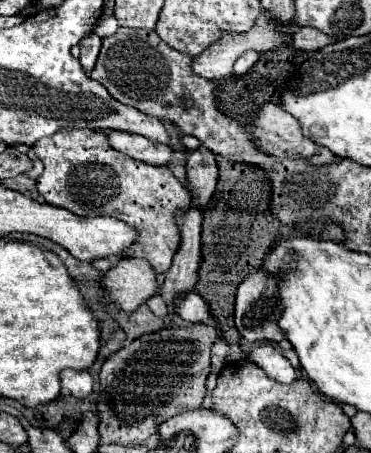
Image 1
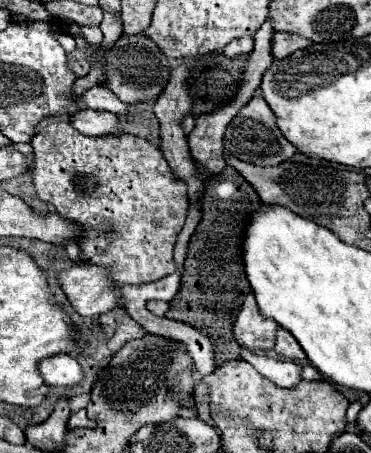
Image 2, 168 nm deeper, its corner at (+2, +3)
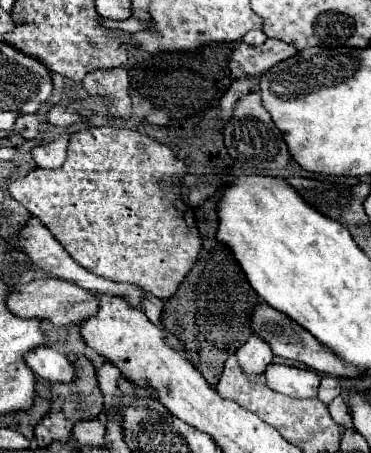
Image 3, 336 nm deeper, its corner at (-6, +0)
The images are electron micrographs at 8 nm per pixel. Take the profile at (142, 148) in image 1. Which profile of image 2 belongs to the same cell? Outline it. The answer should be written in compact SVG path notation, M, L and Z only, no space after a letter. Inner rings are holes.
M84 108L84 112L76 112L76 116L70 116L72 126L88 136L104 136L104 134L120 134L122 126L118 122L118 116L112 112L96 112L90 108Z

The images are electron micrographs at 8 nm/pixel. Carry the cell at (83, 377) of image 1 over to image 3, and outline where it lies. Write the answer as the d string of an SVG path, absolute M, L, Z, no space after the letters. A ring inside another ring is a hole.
M40 347L26 355L28 367L48 383L72 383L76 377L74 365L66 355L58 353L52 347Z

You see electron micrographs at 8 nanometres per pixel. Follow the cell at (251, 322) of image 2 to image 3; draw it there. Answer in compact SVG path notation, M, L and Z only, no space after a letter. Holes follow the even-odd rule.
M250 335L250 339L236 351L236 357L242 365L242 369L250 375L264 373L264 369L272 363L272 349L260 335Z

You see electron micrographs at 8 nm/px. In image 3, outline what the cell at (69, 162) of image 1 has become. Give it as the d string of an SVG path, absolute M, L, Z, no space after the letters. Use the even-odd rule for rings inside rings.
M94 127L94 129L78 131L78 133L74 133L70 137L68 151L66 151L66 161L64 161L64 165L60 169L40 169L40 167L36 167L26 177L12 181L8 191L16 201L20 201L32 215L36 215L50 229L50 233L66 247L70 257L76 263L80 263L84 269L92 271L94 275L106 277L110 281L116 281L116 283L134 283L134 285L142 287L146 293L150 293L150 295L154 295L158 299L170 299L176 293L182 279L192 269L194 261L198 259L200 247L202 247L202 239L200 239L196 219L194 219L194 209L182 199L180 179L184 175L186 175L186 165L182 161L178 161L168 147L156 143L154 139L150 139L150 137L146 137L146 135L138 133L138 131L126 129L126 127Z

